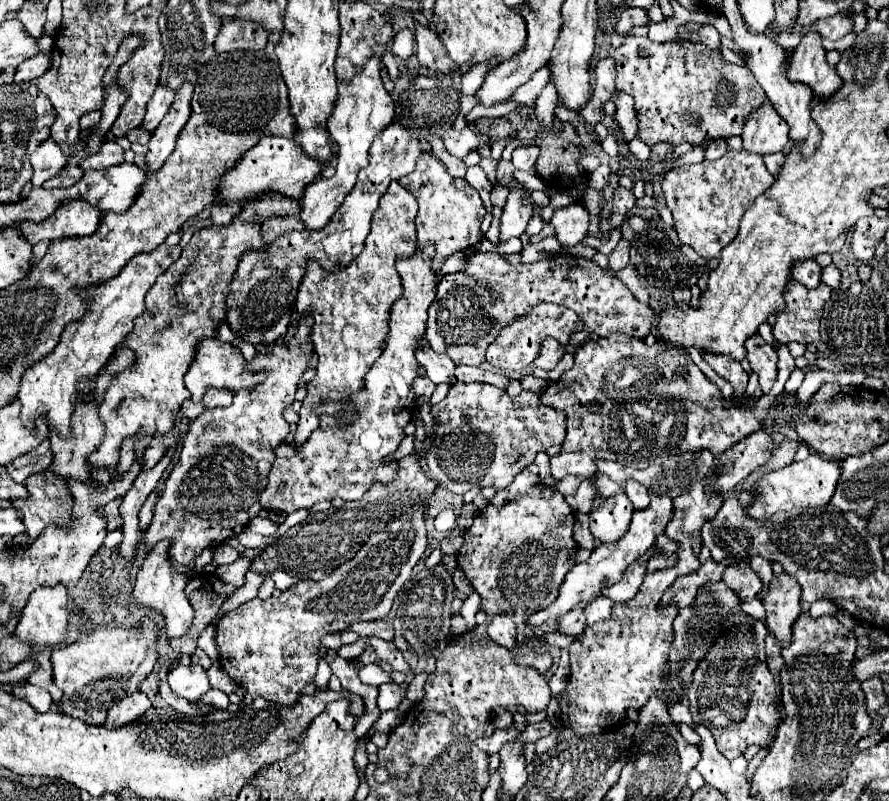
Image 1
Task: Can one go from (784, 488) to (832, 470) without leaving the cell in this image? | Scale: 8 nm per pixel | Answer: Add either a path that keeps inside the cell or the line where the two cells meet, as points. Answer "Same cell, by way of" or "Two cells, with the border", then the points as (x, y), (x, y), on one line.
Same cell, by way of (808, 482)

